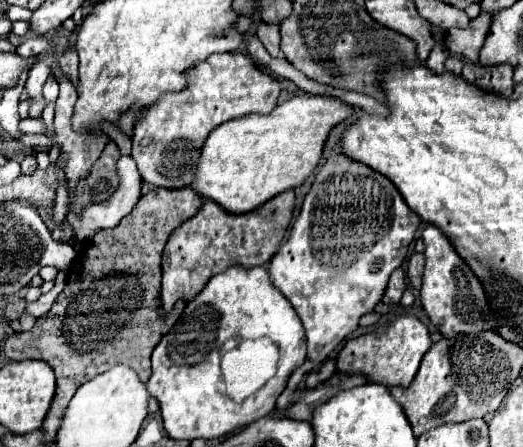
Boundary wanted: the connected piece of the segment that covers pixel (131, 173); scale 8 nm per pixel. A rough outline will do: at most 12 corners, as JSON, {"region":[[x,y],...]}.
{"region":[[130,156],[118,160],[120,188],[108,200],[70,210],[76,240],[118,226],[138,202],[142,178]]}

